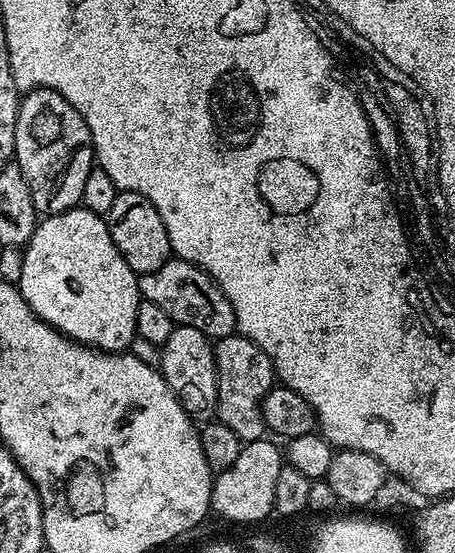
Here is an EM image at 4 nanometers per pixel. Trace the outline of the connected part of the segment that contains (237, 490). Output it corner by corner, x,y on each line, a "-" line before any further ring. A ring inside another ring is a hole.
273,439
244,442
239,451
239,459
227,467
227,471
213,478
211,509
225,521
238,521
249,525
252,521
261,521
273,513
275,503
275,482
283,464
283,453
277,450
278,442

